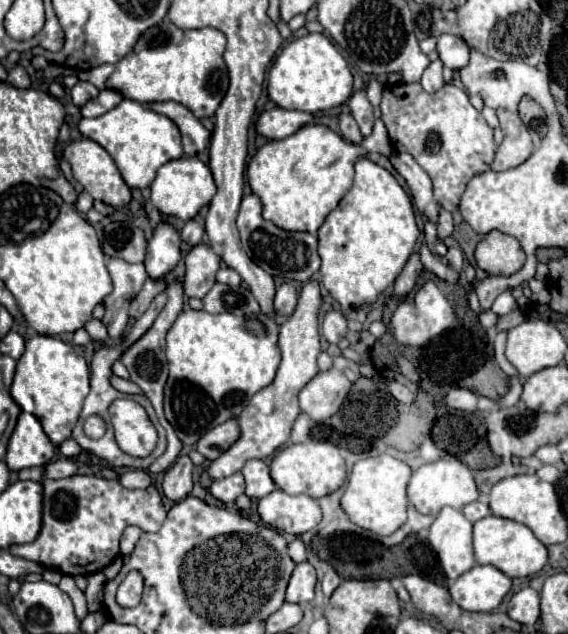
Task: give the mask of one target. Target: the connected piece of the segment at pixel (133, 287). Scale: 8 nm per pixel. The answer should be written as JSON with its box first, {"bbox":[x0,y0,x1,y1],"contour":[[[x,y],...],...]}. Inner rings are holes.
{"bbox":[101,258,147,340],"contour":[[[115,258],[107,262],[107,270],[113,280],[113,292],[101,302],[105,306],[105,316],[101,318],[101,322],[107,326],[109,338],[119,340],[129,320],[129,304],[141,290],[147,272],[143,264],[129,264]]]}

